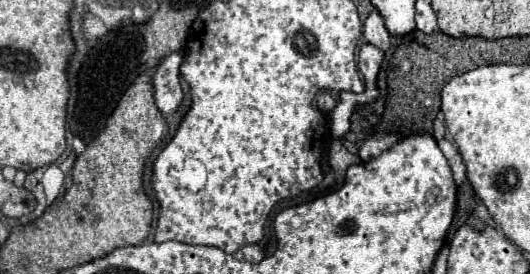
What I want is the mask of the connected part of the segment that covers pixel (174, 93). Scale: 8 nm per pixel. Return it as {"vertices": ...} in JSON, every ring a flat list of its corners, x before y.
{"vertices":[[183,52,169,54,153,74,153,98,155,106,163,114,175,112,183,100,183,90,179,84,179,64,183,58]]}

